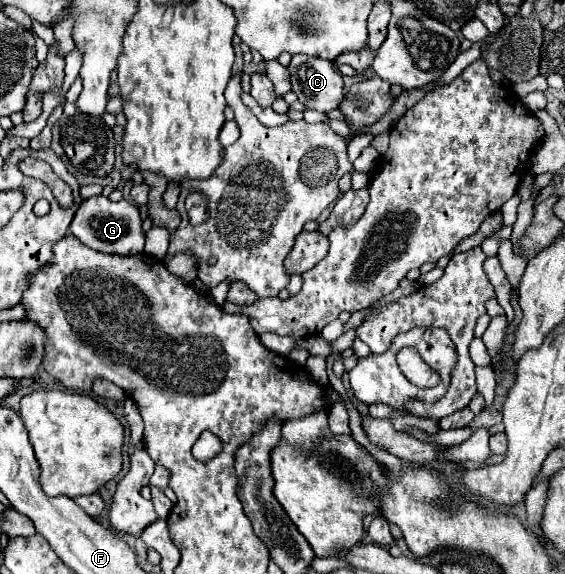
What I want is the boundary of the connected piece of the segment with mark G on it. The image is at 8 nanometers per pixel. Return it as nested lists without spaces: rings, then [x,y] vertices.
[[[91,196],[85,198],[69,226],[71,234],[77,236],[85,246],[103,252],[103,254],[117,254],[117,256],[133,256],[143,252],[143,230],[141,230],[141,218],[139,210],[135,210],[135,204],[127,200],[111,202],[105,196]]]

